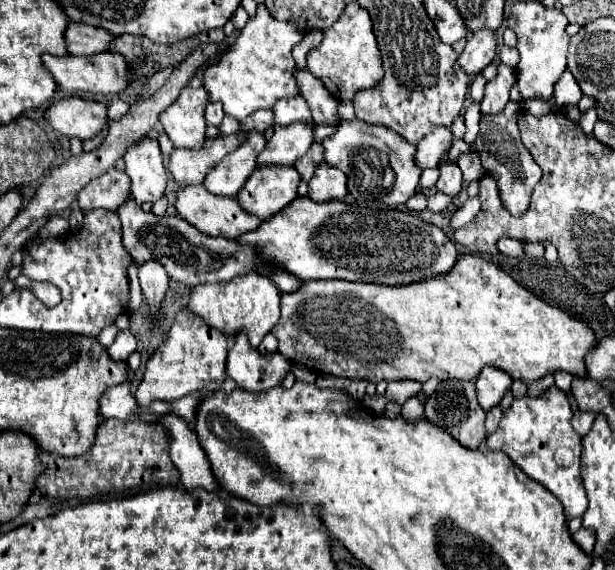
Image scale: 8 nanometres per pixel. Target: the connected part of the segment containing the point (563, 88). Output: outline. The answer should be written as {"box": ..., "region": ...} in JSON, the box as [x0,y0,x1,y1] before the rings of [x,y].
{"box":[553,69,583,109],"region":[[[565,69],[565,73],[559,77],[557,85],[555,85],[555,93],[553,93],[553,101],[559,109],[569,107],[569,105],[577,105],[579,99],[583,97],[575,77]]]}

